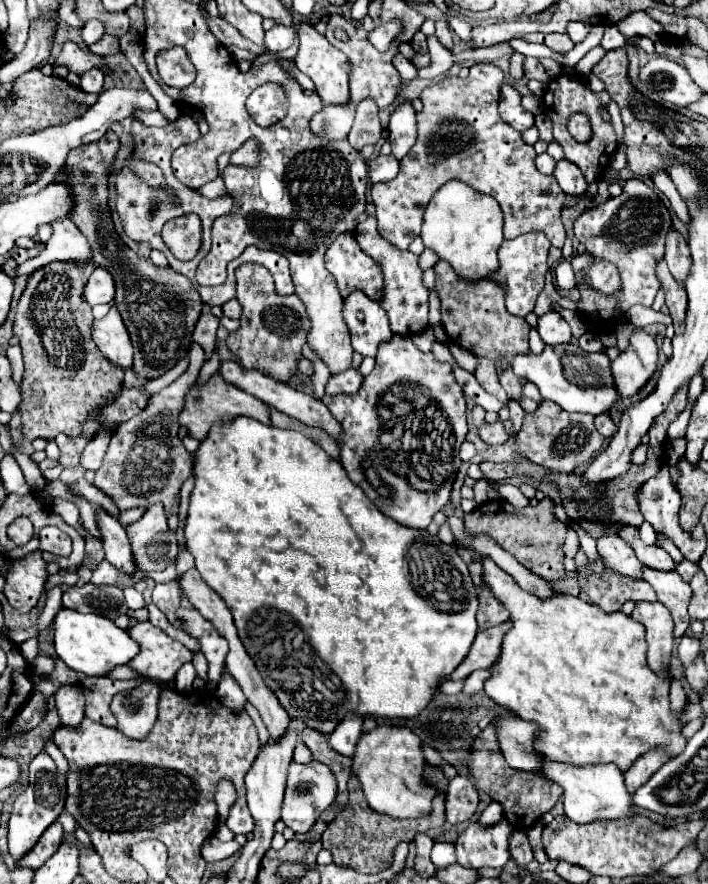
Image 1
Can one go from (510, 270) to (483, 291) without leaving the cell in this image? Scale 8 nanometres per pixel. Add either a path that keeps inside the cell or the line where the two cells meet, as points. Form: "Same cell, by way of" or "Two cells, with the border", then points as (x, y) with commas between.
Two cells, with the border (493, 279), (496, 282), (499, 282), (501, 284), (501, 287), (505, 290), (507, 311), (509, 311), (511, 315), (516, 315), (525, 318)

